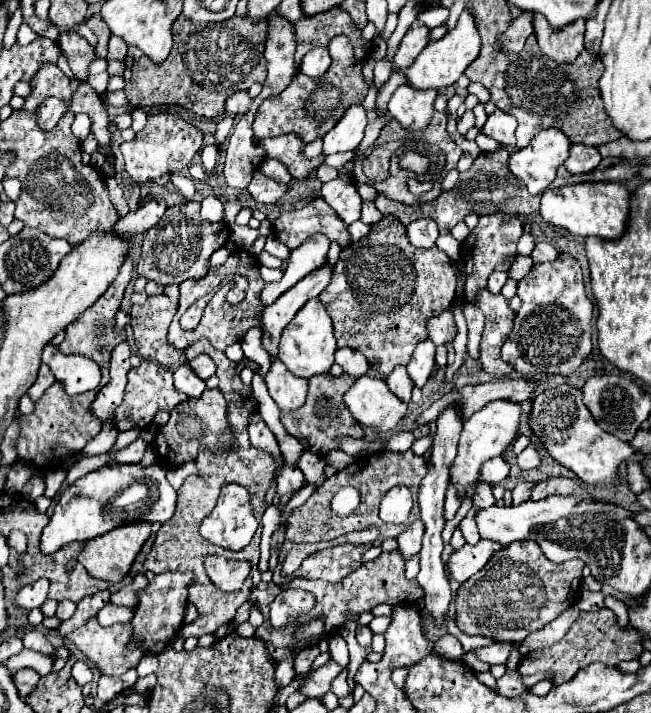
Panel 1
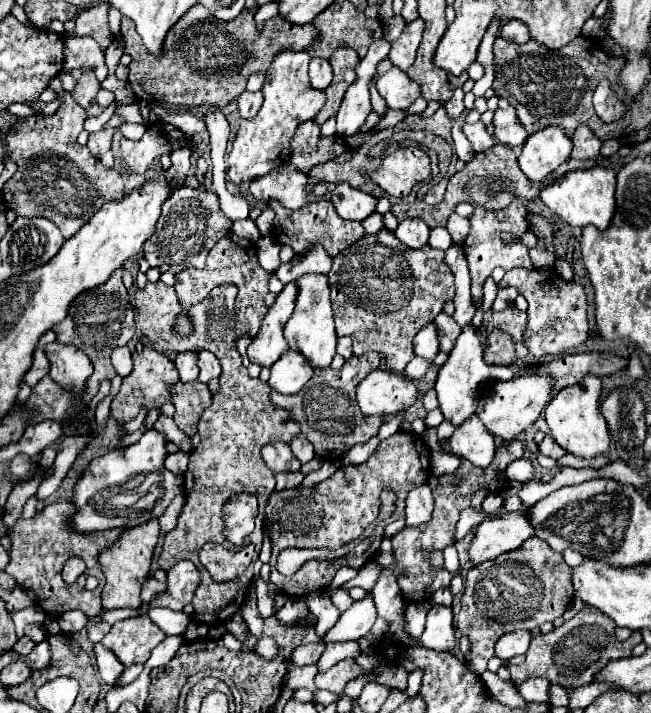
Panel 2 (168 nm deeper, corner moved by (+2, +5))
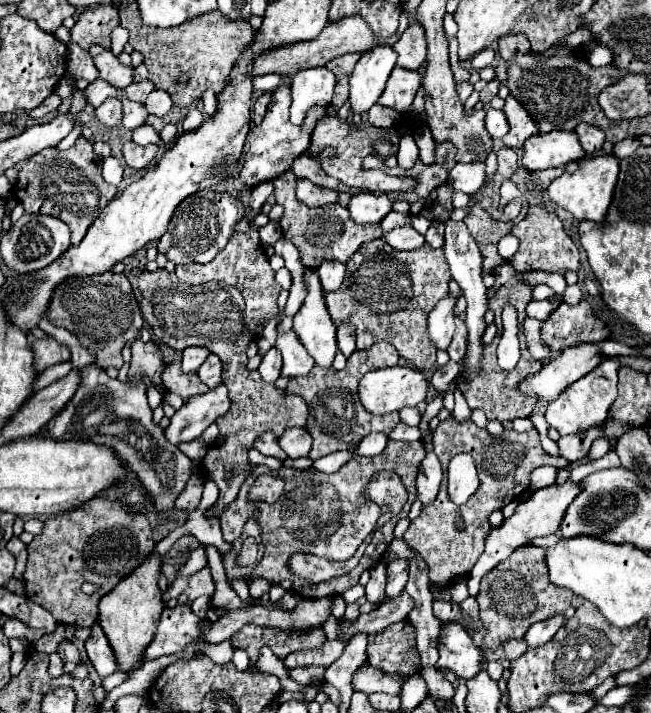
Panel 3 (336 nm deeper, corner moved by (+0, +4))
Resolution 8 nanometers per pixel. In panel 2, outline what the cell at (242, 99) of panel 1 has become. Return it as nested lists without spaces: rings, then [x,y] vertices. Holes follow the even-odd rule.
[[[243,91],[239,97],[237,97],[237,109],[241,113],[241,117],[245,119],[251,119],[257,115],[257,109],[261,107],[263,103],[263,93],[257,91],[257,93],[249,93],[249,91]]]

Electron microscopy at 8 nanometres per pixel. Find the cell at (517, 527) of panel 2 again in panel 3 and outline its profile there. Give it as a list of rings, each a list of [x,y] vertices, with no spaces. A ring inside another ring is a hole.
[[[567,480],[565,484],[557,486],[549,486],[549,488],[541,488],[537,490],[529,500],[521,502],[515,510],[515,514],[511,518],[507,518],[503,522],[501,528],[497,530],[491,530],[489,536],[487,536],[487,542],[485,542],[485,552],[481,554],[481,558],[477,560],[475,568],[471,570],[469,574],[469,594],[471,596],[477,596],[479,594],[479,584],[481,584],[481,578],[491,570],[495,568],[499,562],[503,562],[505,558],[509,558],[509,554],[513,550],[517,550],[519,546],[525,546],[529,540],[537,538],[537,536],[549,536],[549,534],[555,534],[559,532],[559,526],[561,526],[561,520],[563,520],[563,514],[567,512],[567,506],[575,500],[575,496],[579,494],[581,490],[581,484],[575,484],[571,480]]]

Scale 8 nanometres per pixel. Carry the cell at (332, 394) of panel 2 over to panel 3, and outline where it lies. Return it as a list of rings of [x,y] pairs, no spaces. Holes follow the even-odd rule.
[[[375,342],[367,350],[355,350],[349,356],[347,366],[343,370],[315,366],[303,378],[293,378],[289,382],[287,392],[303,396],[307,400],[307,404],[309,404],[309,418],[307,418],[305,430],[313,438],[313,446],[311,446],[311,452],[309,452],[311,460],[317,460],[317,458],[327,456],[327,454],[337,452],[337,450],[347,450],[351,444],[359,444],[371,432],[389,434],[397,426],[399,412],[387,414],[387,416],[369,414],[361,406],[361,400],[357,396],[357,384],[367,372],[371,372],[375,368],[397,366],[397,362],[399,362],[399,354],[389,342]]]

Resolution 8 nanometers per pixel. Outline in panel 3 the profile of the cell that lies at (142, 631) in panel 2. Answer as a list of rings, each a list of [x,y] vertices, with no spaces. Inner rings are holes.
[[[175,606],[165,608],[157,636],[145,650],[145,660],[153,660],[165,654],[177,654],[185,650],[187,644],[199,638],[203,626],[203,618],[195,616],[191,606]]]

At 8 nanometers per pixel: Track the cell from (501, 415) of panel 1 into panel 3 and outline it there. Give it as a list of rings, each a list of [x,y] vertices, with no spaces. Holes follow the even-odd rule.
[[[595,342],[567,348],[565,352],[561,352],[561,356],[545,364],[541,372],[525,378],[519,388],[529,396],[537,396],[543,402],[551,402],[571,382],[595,370],[601,364],[601,358],[603,354],[599,352],[599,346]]]

